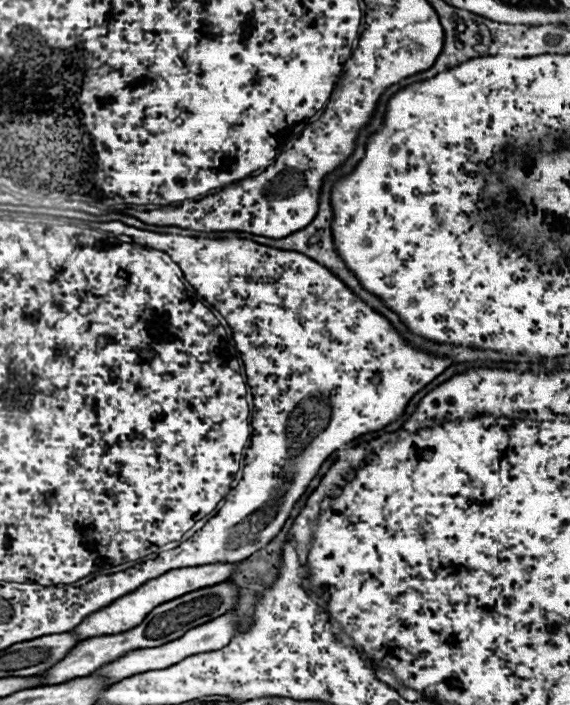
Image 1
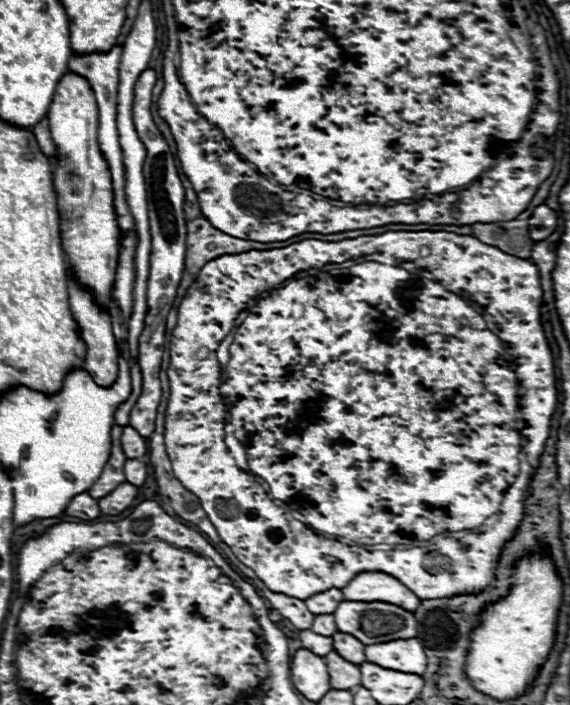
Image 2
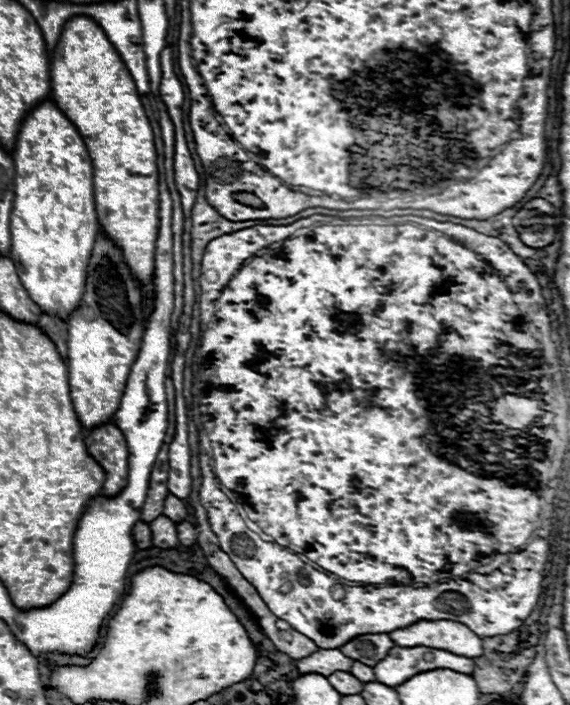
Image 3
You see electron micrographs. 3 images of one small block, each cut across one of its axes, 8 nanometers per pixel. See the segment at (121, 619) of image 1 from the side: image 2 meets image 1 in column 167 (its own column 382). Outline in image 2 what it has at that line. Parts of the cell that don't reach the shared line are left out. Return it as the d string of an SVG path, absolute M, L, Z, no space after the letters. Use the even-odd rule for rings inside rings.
M362 572L358 574L344 590L346 600L352 602L390 602L394 606L402 606L402 610L414 612L418 608L420 598L414 596L402 582L390 578L384 572Z

